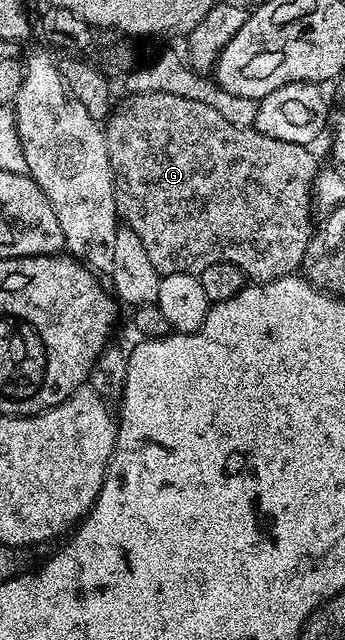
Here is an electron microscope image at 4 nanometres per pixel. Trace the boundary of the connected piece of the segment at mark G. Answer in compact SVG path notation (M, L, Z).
M132 93L126 98L123 106L116 108L106 118L105 136L109 167L113 175L115 188L115 211L120 222L131 229L141 239L145 247L145 255L149 255L149 263L160 273L193 273L198 275L205 267L213 263L228 261L243 272L244 278L251 283L275 281L279 277L290 277L303 264L305 247L311 242L313 221L311 225L311 209L313 210L313 190L317 164L312 150L306 145L285 143L285 139L273 139L254 127L229 123L213 107L205 103L197 103L197 99L185 99L181 95L168 93Z

